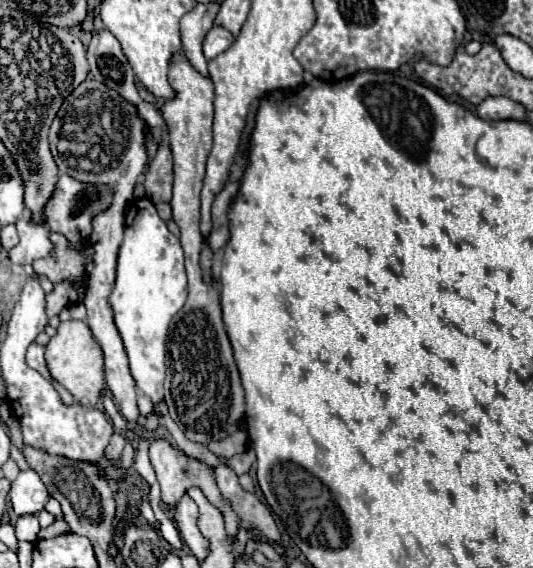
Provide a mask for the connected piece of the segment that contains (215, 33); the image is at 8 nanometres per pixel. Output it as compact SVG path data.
M213 24L213 28L205 34L205 40L203 40L203 54L207 60L215 58L217 54L225 52L229 46L233 44L233 34L227 32L225 28Z

